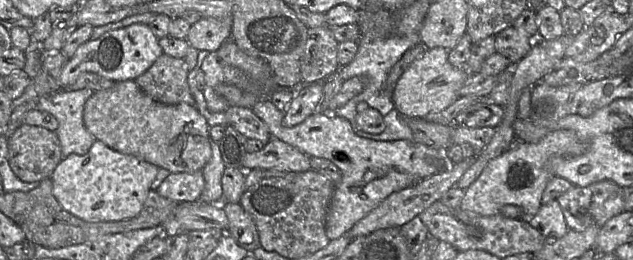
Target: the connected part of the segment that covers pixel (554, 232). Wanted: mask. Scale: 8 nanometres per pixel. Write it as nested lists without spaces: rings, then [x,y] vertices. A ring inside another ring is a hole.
[[[557,200],[542,204],[538,212],[531,218],[526,219],[529,224],[537,229],[547,239],[559,239],[569,231],[560,204]]]

